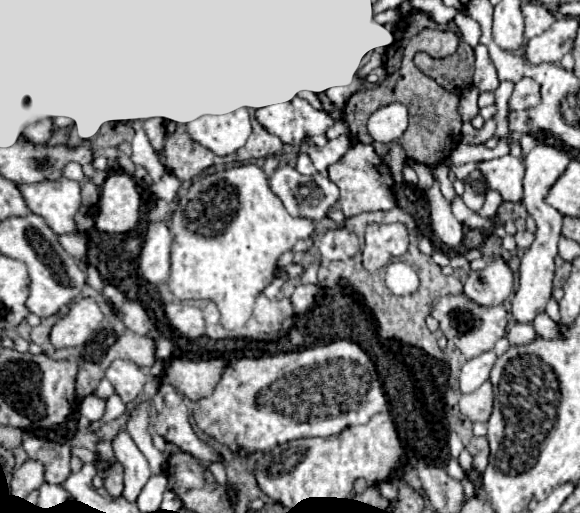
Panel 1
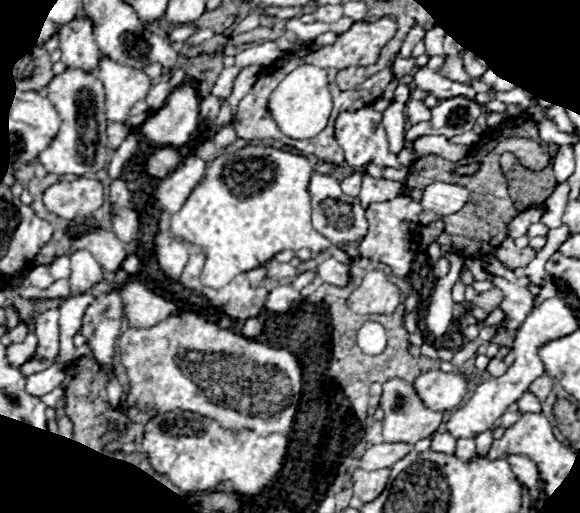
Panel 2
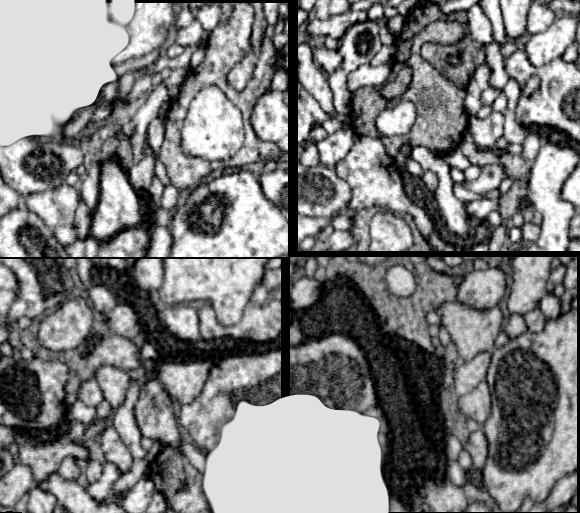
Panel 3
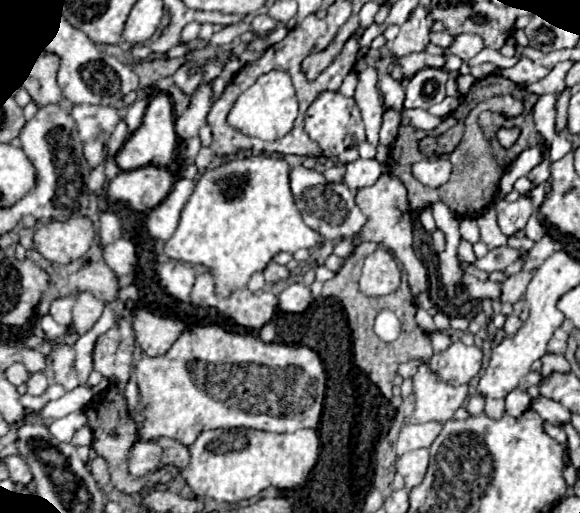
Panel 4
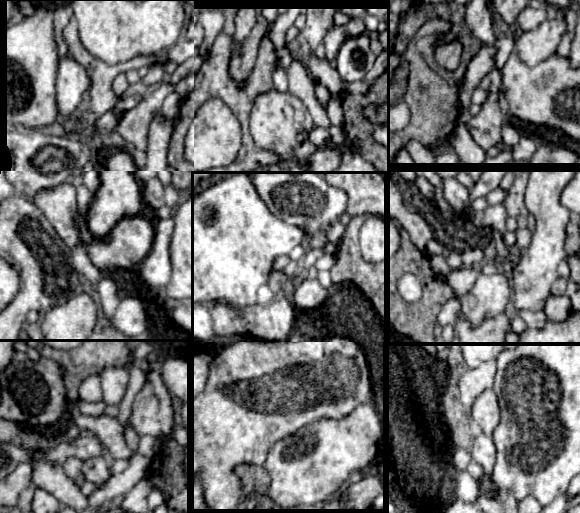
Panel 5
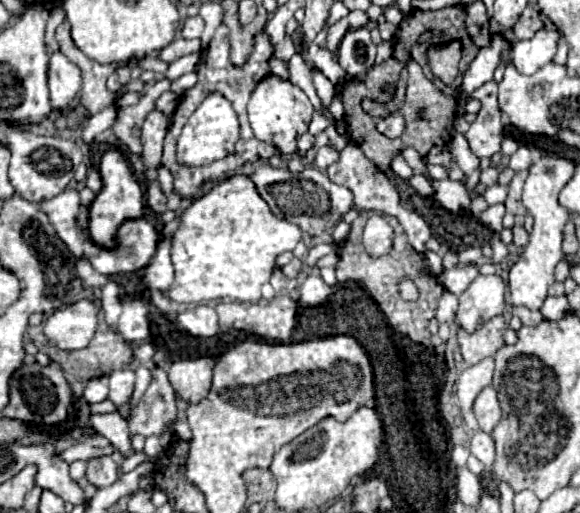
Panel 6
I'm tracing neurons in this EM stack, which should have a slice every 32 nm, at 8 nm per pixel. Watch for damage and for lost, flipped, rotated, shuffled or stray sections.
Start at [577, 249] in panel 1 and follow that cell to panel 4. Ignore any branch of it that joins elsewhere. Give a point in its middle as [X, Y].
[552, 364]

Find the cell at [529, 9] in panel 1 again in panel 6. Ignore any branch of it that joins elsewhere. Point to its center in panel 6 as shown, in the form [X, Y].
[524, 30]

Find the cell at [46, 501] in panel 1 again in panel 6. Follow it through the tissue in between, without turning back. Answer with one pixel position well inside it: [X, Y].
[52, 509]

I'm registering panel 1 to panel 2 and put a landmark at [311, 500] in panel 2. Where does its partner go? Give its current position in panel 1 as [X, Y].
[439, 450]

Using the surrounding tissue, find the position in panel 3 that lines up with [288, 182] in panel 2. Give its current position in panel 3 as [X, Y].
[245, 198]

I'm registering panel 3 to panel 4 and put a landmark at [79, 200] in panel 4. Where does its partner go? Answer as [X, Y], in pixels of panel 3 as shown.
[63, 284]

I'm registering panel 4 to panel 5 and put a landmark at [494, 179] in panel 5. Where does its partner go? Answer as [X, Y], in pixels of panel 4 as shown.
[506, 258]

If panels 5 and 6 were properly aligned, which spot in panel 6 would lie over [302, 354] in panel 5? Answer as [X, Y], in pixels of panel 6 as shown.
[307, 359]

